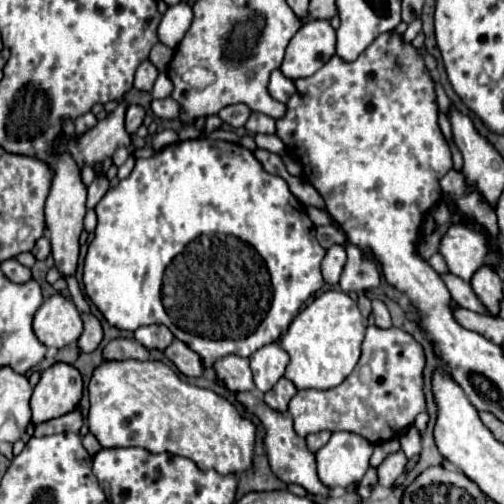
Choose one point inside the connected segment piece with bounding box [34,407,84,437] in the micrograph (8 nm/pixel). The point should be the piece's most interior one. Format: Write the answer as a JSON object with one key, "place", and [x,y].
{"place":[72,421]}

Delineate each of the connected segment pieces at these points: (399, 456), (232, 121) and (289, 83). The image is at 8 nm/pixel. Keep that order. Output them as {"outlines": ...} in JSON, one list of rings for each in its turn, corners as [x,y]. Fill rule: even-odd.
{"outlines":[[[[402,451],[388,455],[386,461],[378,467],[378,483],[380,483],[382,487],[386,487],[386,489],[392,487],[394,481],[402,475],[406,463],[408,463],[408,459],[406,459],[406,455],[404,455]]],[[[238,103],[238,105],[228,105],[228,107],[224,107],[218,115],[222,117],[224,123],[228,123],[228,125],[232,125],[232,127],[242,127],[242,125],[246,123],[246,119],[250,117],[250,109],[248,109],[248,105]]],[[[272,71],[270,75],[270,85],[268,85],[268,93],[280,101],[280,103],[286,103],[294,93],[296,93],[296,87],[294,87],[294,81],[284,77],[282,71]]]]}

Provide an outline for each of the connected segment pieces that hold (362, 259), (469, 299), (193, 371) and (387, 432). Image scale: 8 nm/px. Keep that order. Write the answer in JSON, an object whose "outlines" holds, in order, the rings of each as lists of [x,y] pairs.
{"outlines":[[[[348,245],[346,251],[348,251],[348,263],[340,277],[342,291],[358,293],[358,291],[368,291],[368,289],[378,287],[378,283],[382,279],[378,263],[368,259],[366,253],[354,245]]],[[[452,273],[442,275],[442,279],[444,279],[444,283],[448,285],[452,299],[454,299],[460,307],[470,309],[470,311],[480,313],[480,315],[490,315],[490,313],[486,311],[486,307],[482,307],[482,301],[476,297],[476,293],[472,291],[470,283],[462,281],[460,277],[456,277],[456,275],[452,275]]],[[[174,339],[162,353],[178,367],[180,373],[184,373],[188,377],[200,377],[204,373],[200,357],[188,345],[184,345],[178,339]]],[[[370,325],[362,343],[362,357],[354,371],[334,389],[304,389],[288,403],[294,431],[300,437],[318,431],[350,431],[370,443],[382,443],[400,437],[418,413],[426,411],[424,395],[426,357],[422,345],[398,327],[382,329]]]]}

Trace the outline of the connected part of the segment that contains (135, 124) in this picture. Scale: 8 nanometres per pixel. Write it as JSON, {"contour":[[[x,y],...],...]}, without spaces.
{"contour":[[[130,105],[128,111],[126,111],[126,131],[128,131],[128,133],[136,133],[136,129],[138,129],[138,127],[142,125],[142,121],[144,121],[144,115],[146,115],[144,107],[140,107],[140,105]]]}

